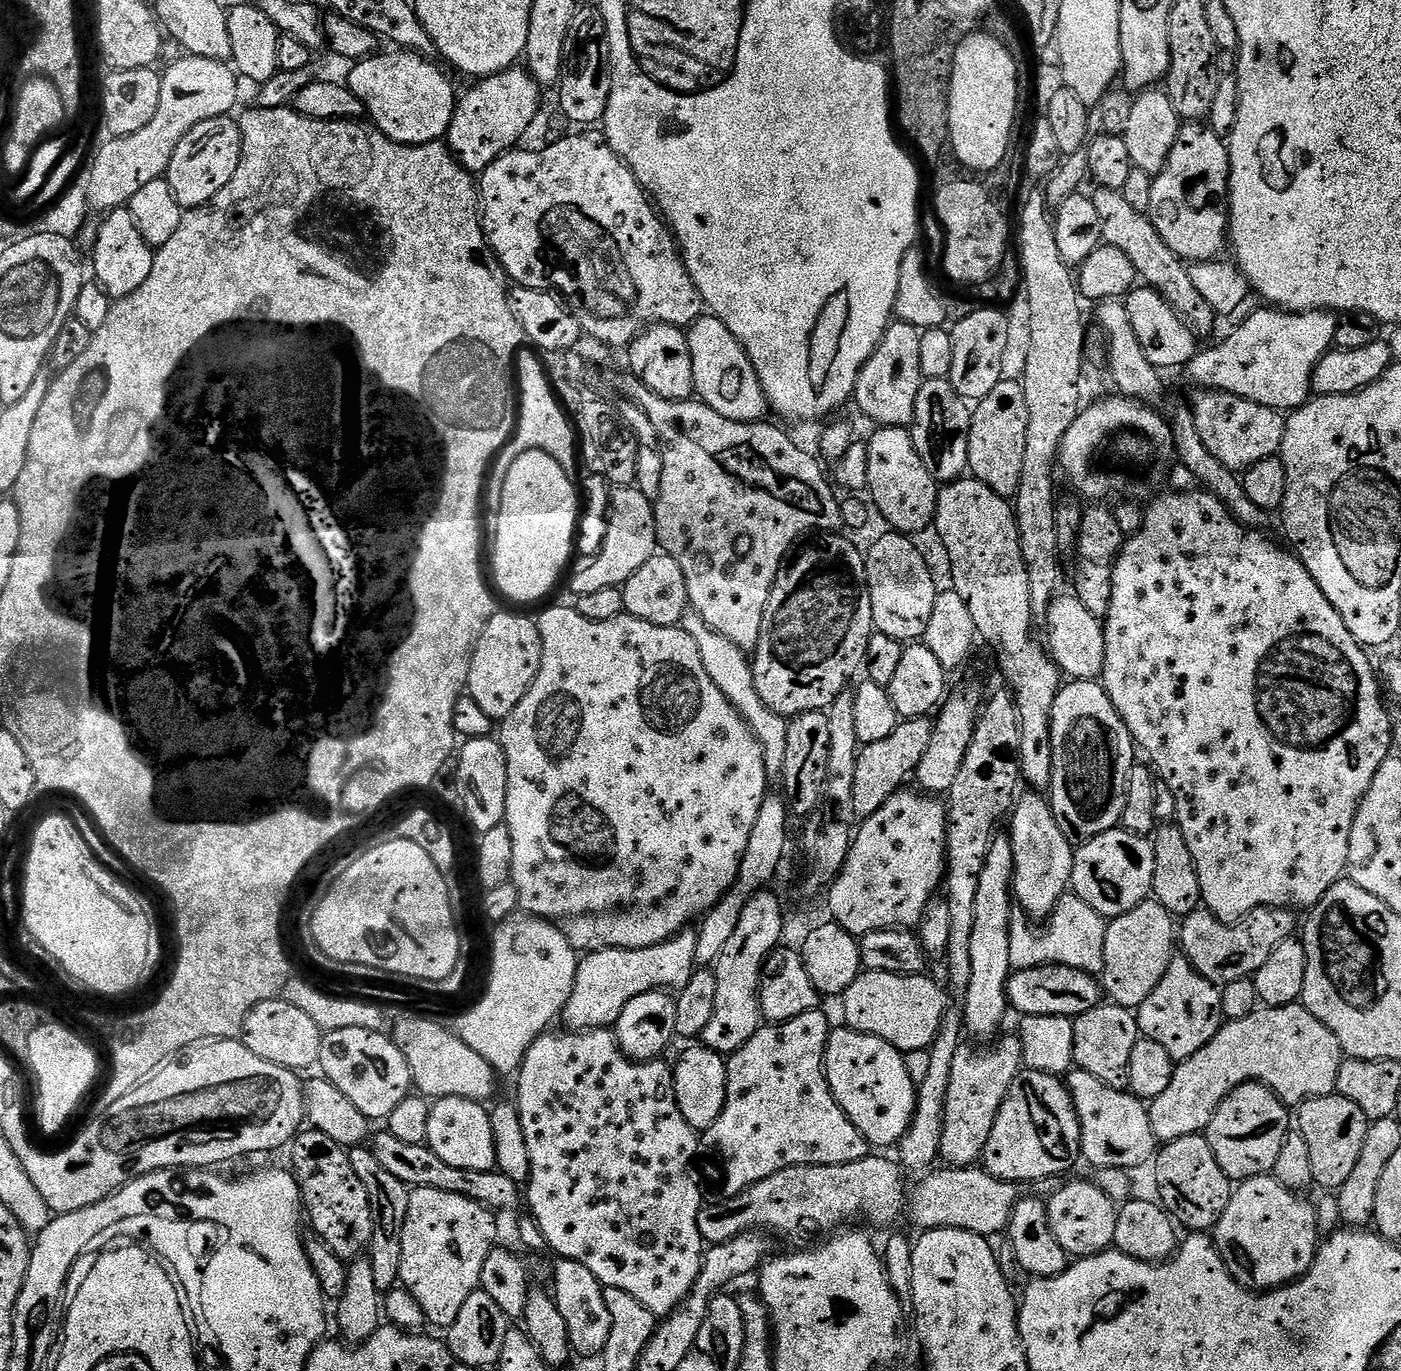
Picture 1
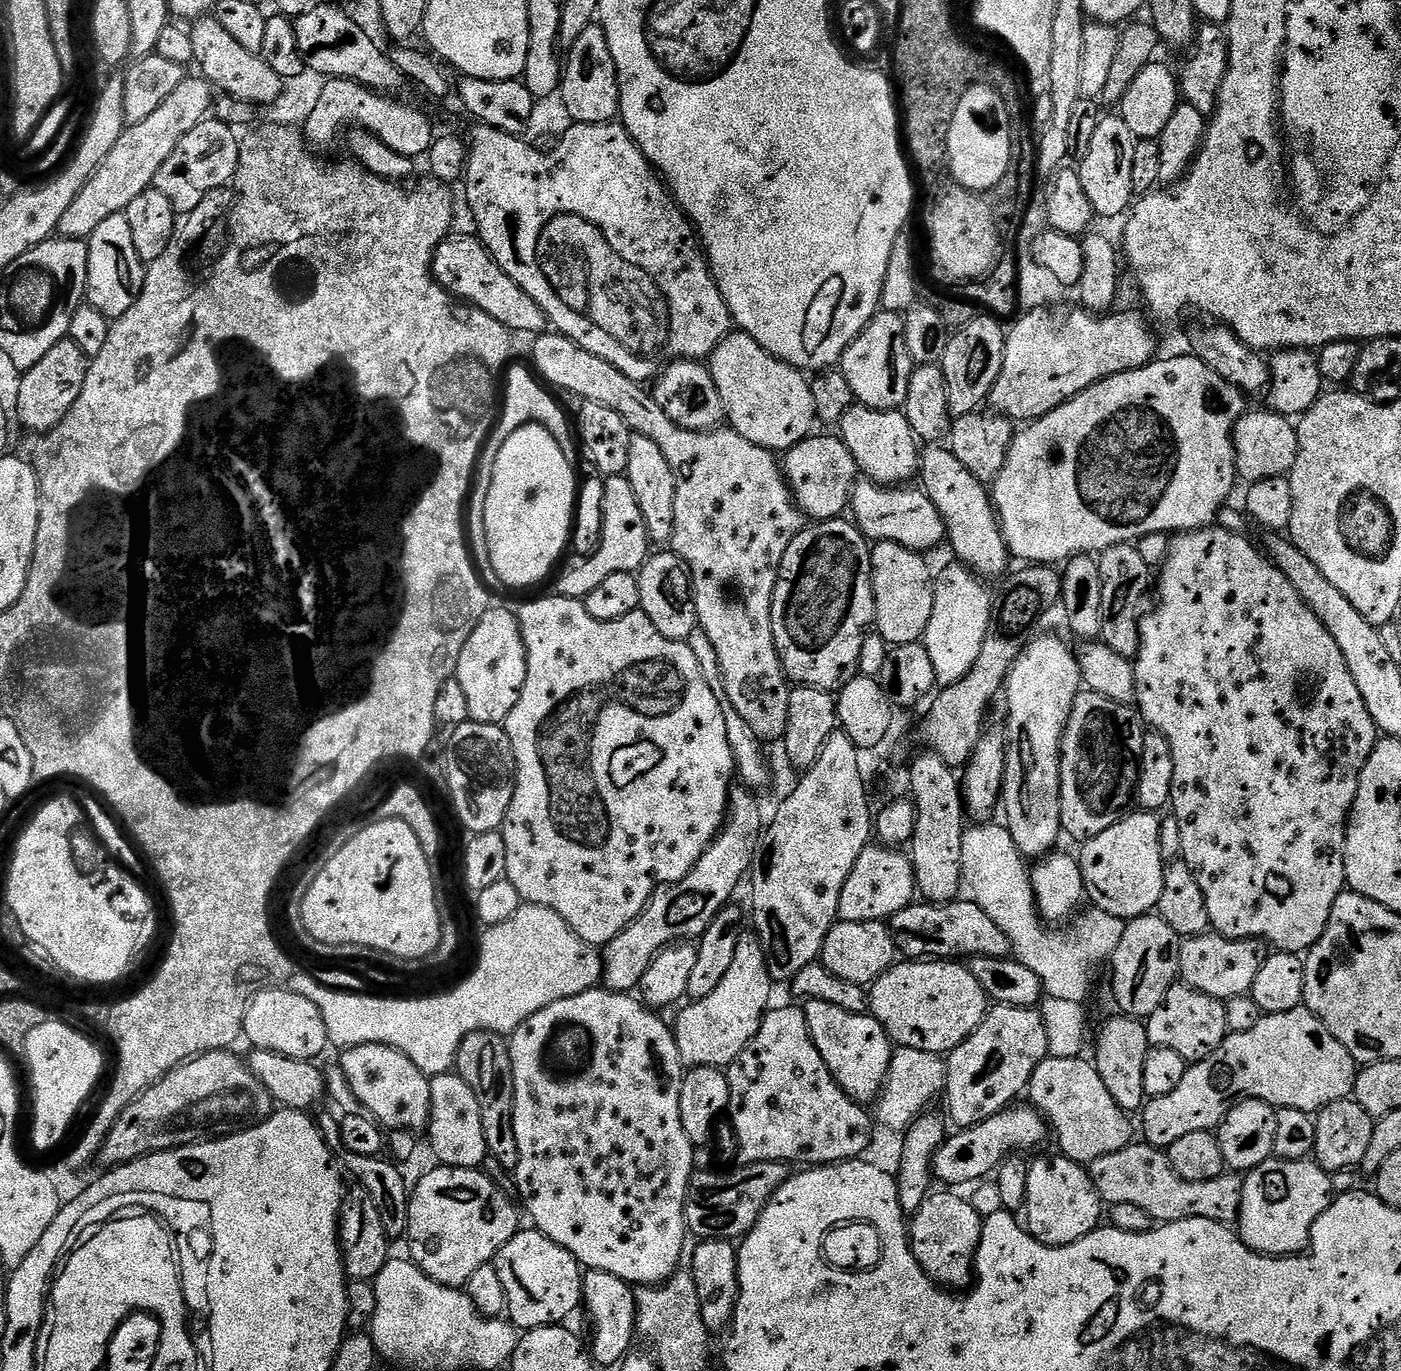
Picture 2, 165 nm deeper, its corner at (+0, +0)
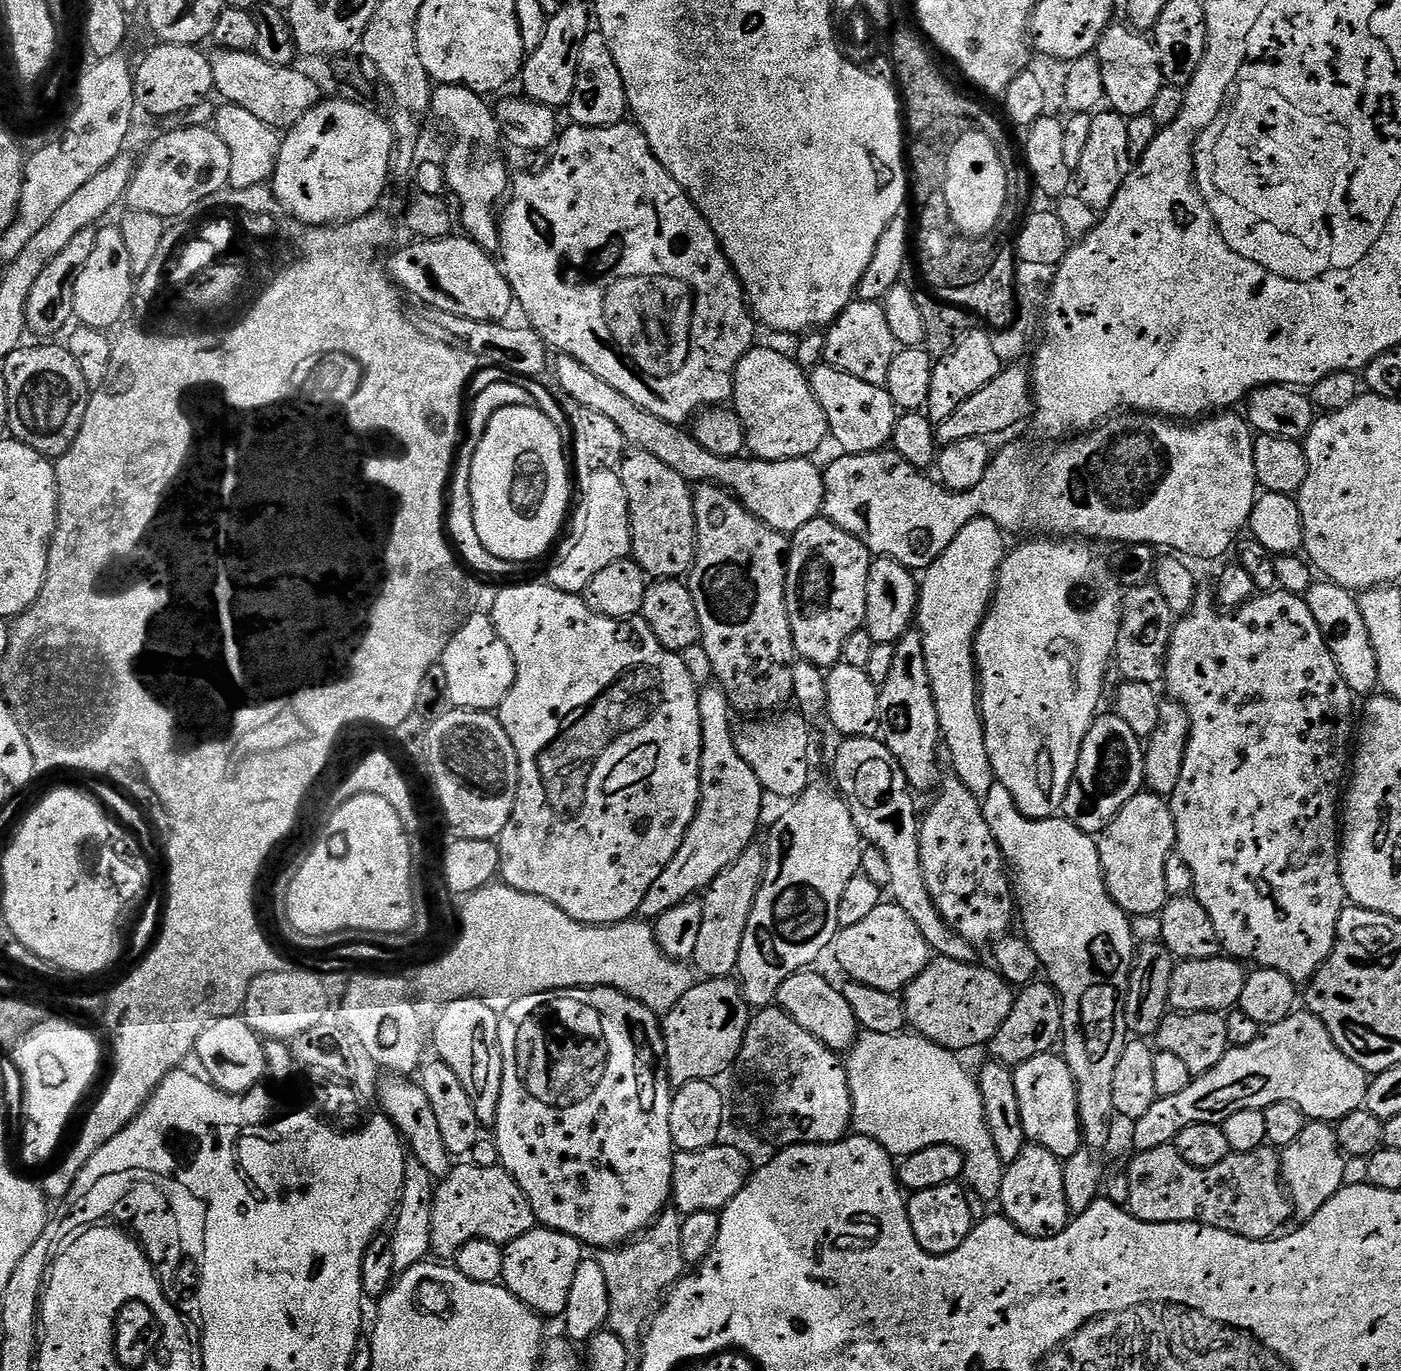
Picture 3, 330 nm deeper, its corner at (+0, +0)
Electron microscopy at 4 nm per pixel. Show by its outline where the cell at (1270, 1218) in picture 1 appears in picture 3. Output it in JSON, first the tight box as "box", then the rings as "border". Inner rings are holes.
{"box":[1280,1122,1345,1218],"border":[[[1328,1122],[1308,1123],[1306,1130],[1302,1130],[1302,1135],[1294,1142],[1290,1142],[1290,1146],[1286,1146],[1282,1149],[1280,1152],[1280,1172],[1291,1195],[1292,1207],[1297,1217],[1307,1218],[1313,1216],[1322,1206],[1326,1206],[1326,1202],[1330,1202],[1330,1198],[1334,1198],[1334,1194],[1338,1194],[1340,1188],[1345,1187],[1345,1159],[1344,1151],[1340,1149],[1336,1129]]]}

